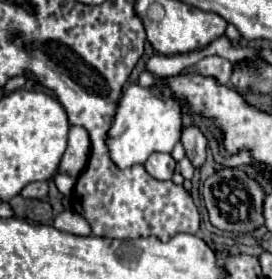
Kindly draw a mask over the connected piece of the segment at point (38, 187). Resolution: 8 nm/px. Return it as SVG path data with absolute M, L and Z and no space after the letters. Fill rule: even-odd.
M31 182L21 192L23 198L45 198L47 196L47 182Z

